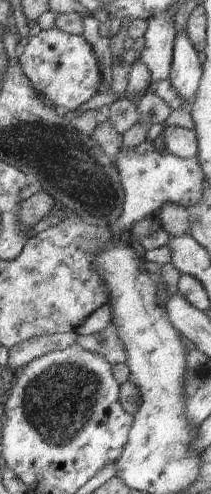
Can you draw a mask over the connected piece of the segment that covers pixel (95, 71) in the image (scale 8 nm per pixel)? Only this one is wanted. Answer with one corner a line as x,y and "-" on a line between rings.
57,28
42,29
36,36
29,38
19,57
19,64
25,75
32,81
35,89
47,96
56,108
69,116
77,114
83,103
87,103
103,89
103,85
99,85
103,81
101,63
95,57
93,47
82,35
68,34

